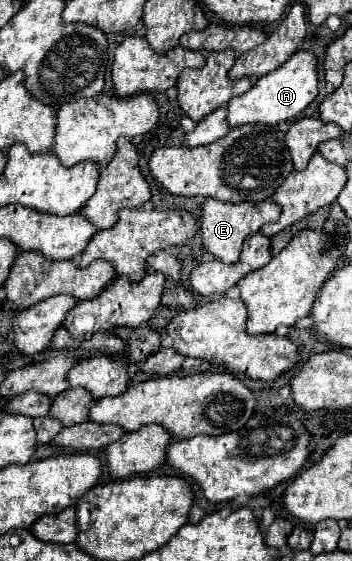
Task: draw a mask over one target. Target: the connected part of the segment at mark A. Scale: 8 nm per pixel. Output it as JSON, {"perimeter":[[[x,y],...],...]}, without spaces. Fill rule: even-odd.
{"perimeter":[[[297,50],[283,66],[275,72],[269,72],[255,80],[253,88],[243,96],[237,96],[229,102],[227,120],[231,126],[241,124],[279,124],[297,118],[319,94],[319,78],[317,78],[317,58],[313,52]]]}

